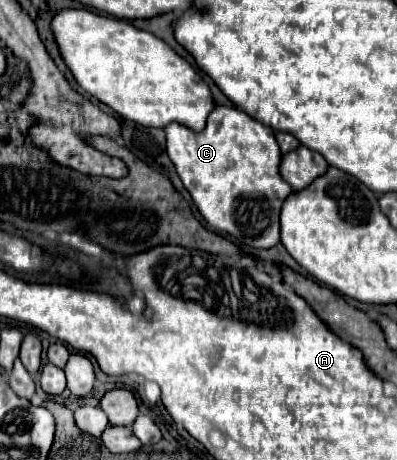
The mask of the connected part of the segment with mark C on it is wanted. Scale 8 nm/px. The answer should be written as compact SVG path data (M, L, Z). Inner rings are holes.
M215 105L203 131L193 131L179 123L169 123L163 131L167 137L169 159L173 161L185 189L191 193L199 213L215 231L229 233L243 245L257 249L269 249L279 243L279 211L285 197L293 193L293 187L279 175L281 151L271 127L255 121L237 107Z

